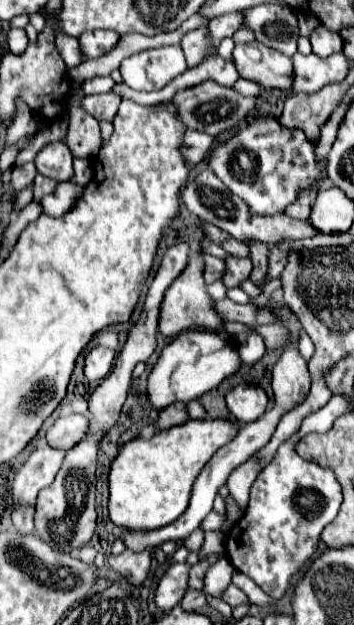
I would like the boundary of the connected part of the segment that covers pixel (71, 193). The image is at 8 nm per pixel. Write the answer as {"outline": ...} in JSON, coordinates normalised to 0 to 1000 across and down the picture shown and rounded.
{"outline":[[[167,293],[155,299],[150,309],[127,312],[116,318],[116,328],[121,328],[121,341],[133,344],[150,344],[150,347],[167,347],[178,344],[184,338],[201,338],[223,315],[234,312],[240,306],[240,296],[218,296],[218,293]]]}

